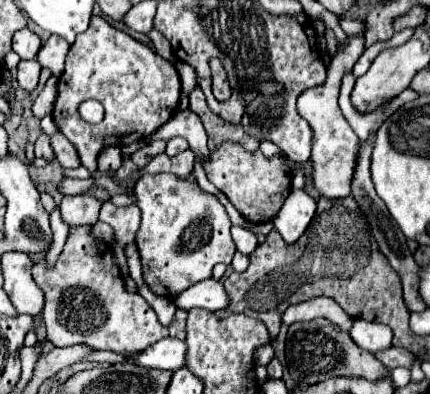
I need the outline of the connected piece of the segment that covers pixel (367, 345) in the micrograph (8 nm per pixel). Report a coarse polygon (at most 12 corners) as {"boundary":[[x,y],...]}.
{"boundary":[[357,318],[349,336],[367,352],[392,346],[392,330]]}

